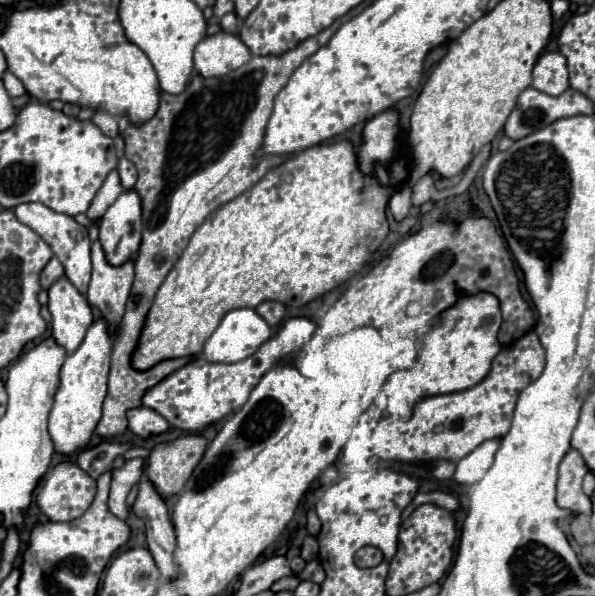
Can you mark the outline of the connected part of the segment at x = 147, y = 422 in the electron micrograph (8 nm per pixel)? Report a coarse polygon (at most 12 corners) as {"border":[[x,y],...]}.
{"border":[[138,406],[128,410],[128,428],[138,438],[168,430],[158,412]]}

